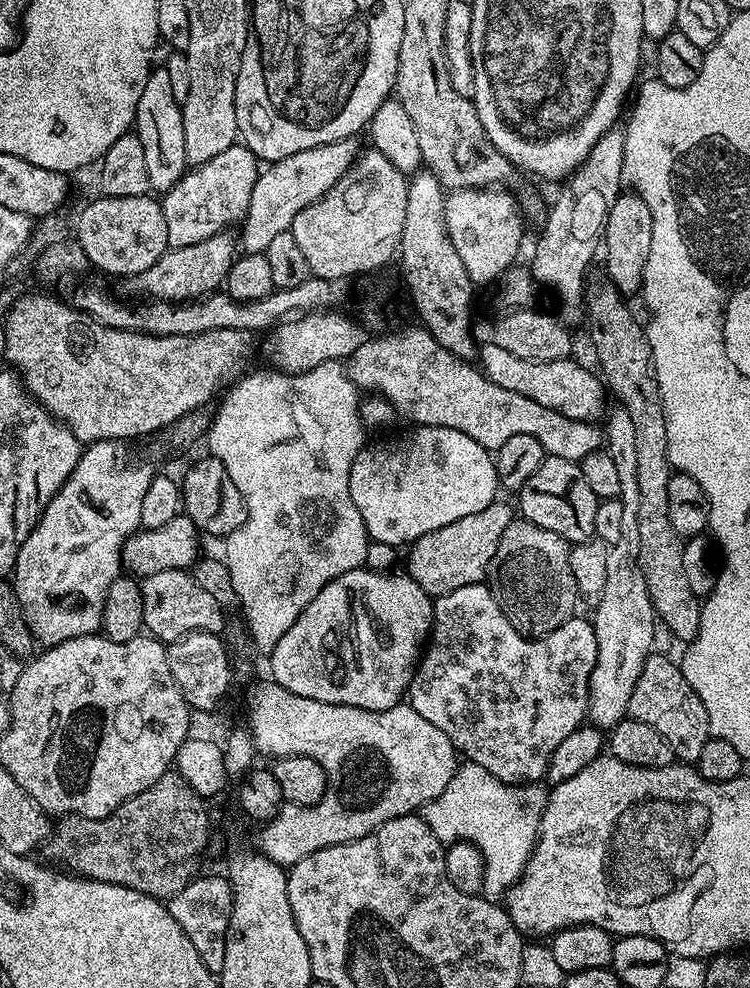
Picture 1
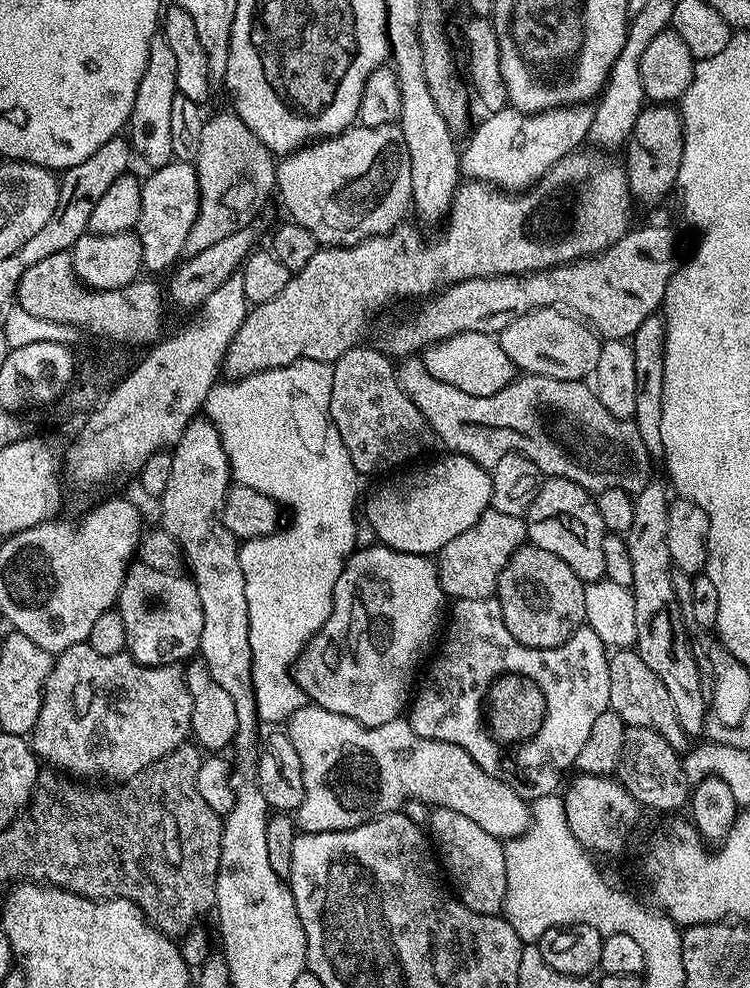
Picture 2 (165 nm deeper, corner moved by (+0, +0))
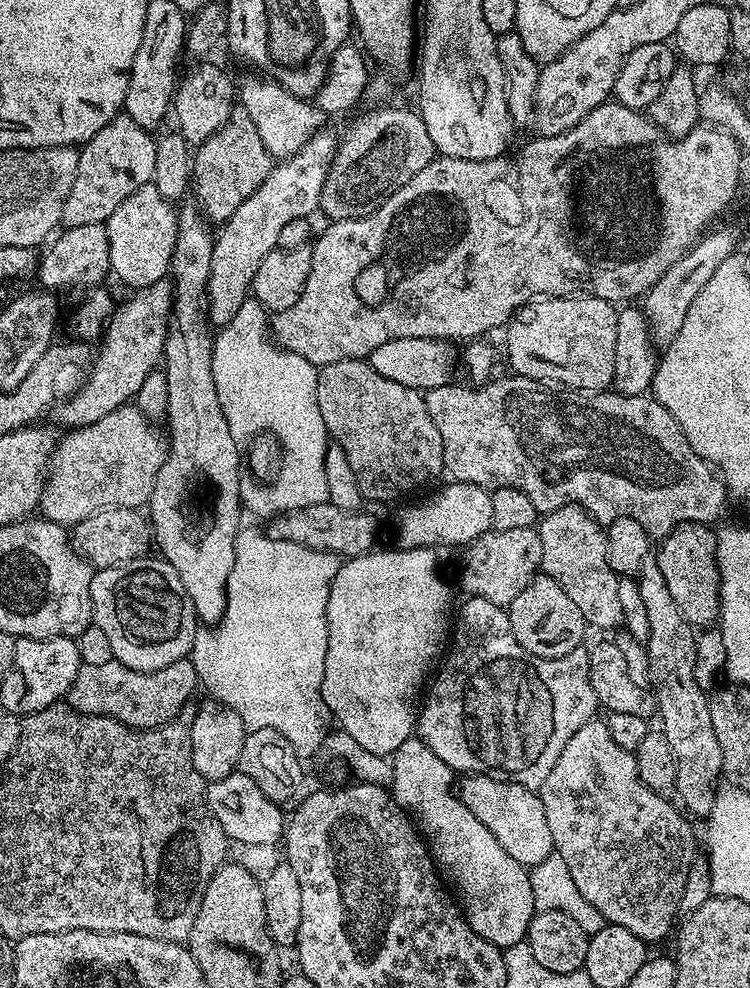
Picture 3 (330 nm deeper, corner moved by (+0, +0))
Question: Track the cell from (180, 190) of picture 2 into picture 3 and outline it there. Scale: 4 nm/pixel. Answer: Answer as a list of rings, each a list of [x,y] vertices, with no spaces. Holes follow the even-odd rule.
[[[144,184],[110,218],[106,221],[108,237],[110,238],[110,272],[113,277],[117,276],[124,284],[129,284],[129,289],[145,288],[154,282],[165,279],[169,275],[174,254],[174,242],[178,234],[178,208],[173,201],[165,198],[154,185]]]

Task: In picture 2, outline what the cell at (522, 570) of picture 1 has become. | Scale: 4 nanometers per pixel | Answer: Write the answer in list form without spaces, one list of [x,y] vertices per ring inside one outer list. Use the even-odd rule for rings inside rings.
[[[525,542],[514,555],[510,558],[510,562],[506,562],[506,566],[502,570],[502,574],[498,576],[496,583],[495,599],[500,601],[502,606],[502,618],[506,622],[506,630],[510,630],[510,634],[514,634],[514,638],[519,644],[525,644],[531,648],[557,648],[562,642],[566,642],[566,638],[570,638],[574,634],[576,628],[581,627],[585,623],[586,614],[586,594],[584,593],[585,581],[578,578],[578,574],[574,574],[574,570],[570,570],[570,566],[566,566],[566,562],[562,562],[562,558],[558,558],[558,554],[550,554],[550,550],[542,550],[538,546],[534,546],[530,542]]]

